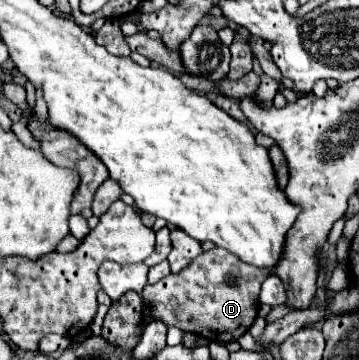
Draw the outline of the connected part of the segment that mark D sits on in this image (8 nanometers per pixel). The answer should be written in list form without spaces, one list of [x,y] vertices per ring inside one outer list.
[[[213,248],[197,256],[179,274],[169,274],[157,284],[145,286],[141,298],[153,300],[157,320],[163,320],[167,326],[191,330],[209,342],[229,344],[241,338],[257,318],[259,290],[269,274],[269,268],[245,264],[231,252],[225,252],[225,248]]]

